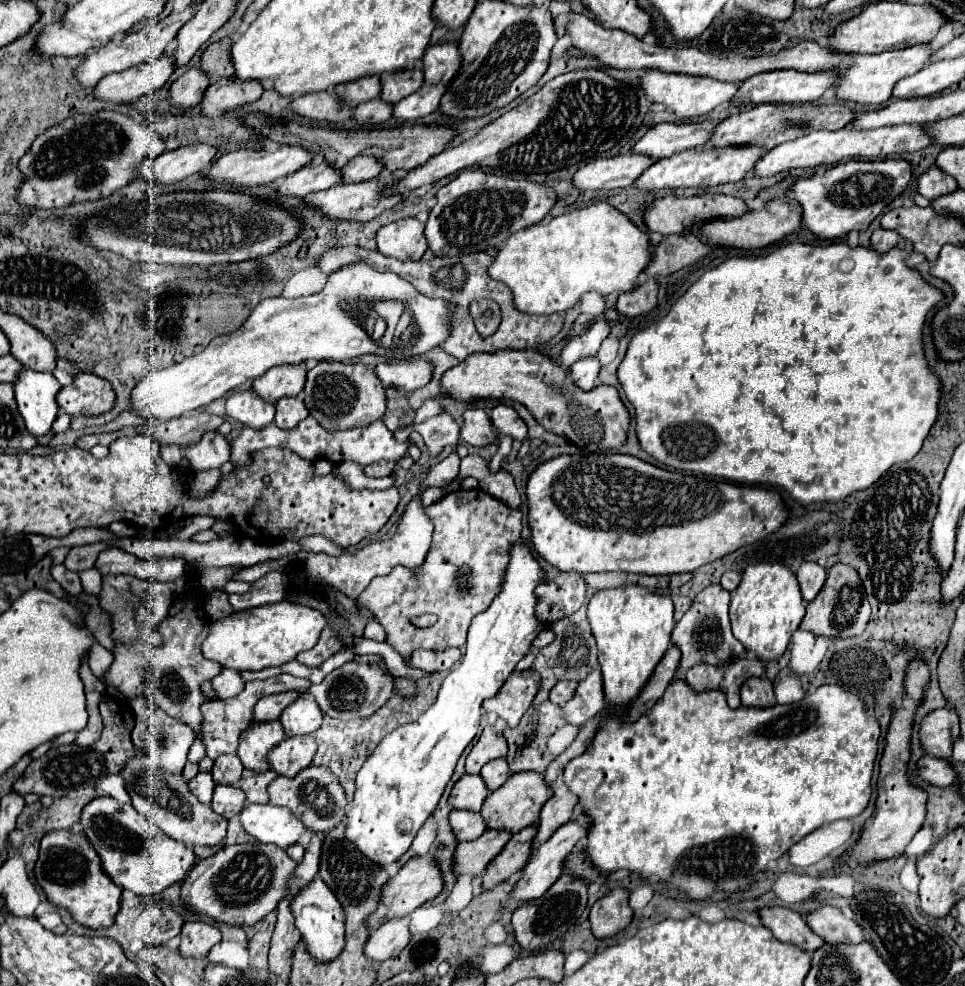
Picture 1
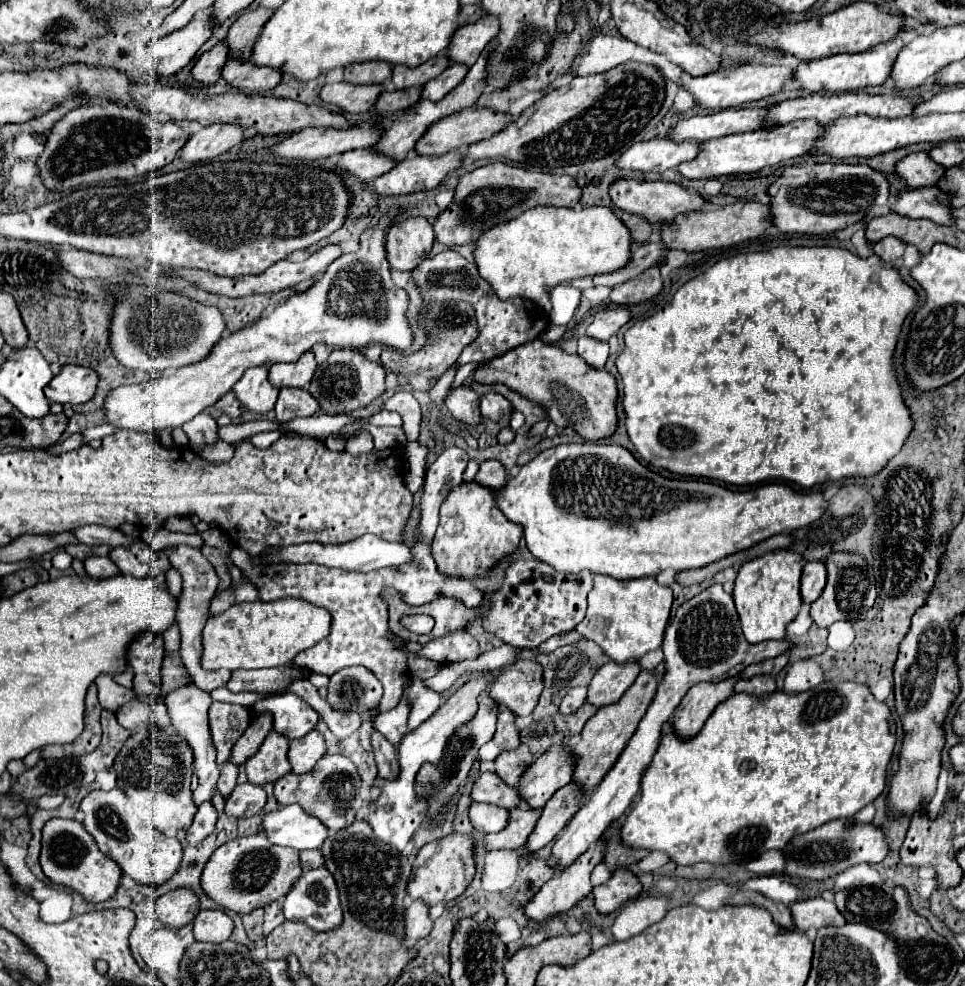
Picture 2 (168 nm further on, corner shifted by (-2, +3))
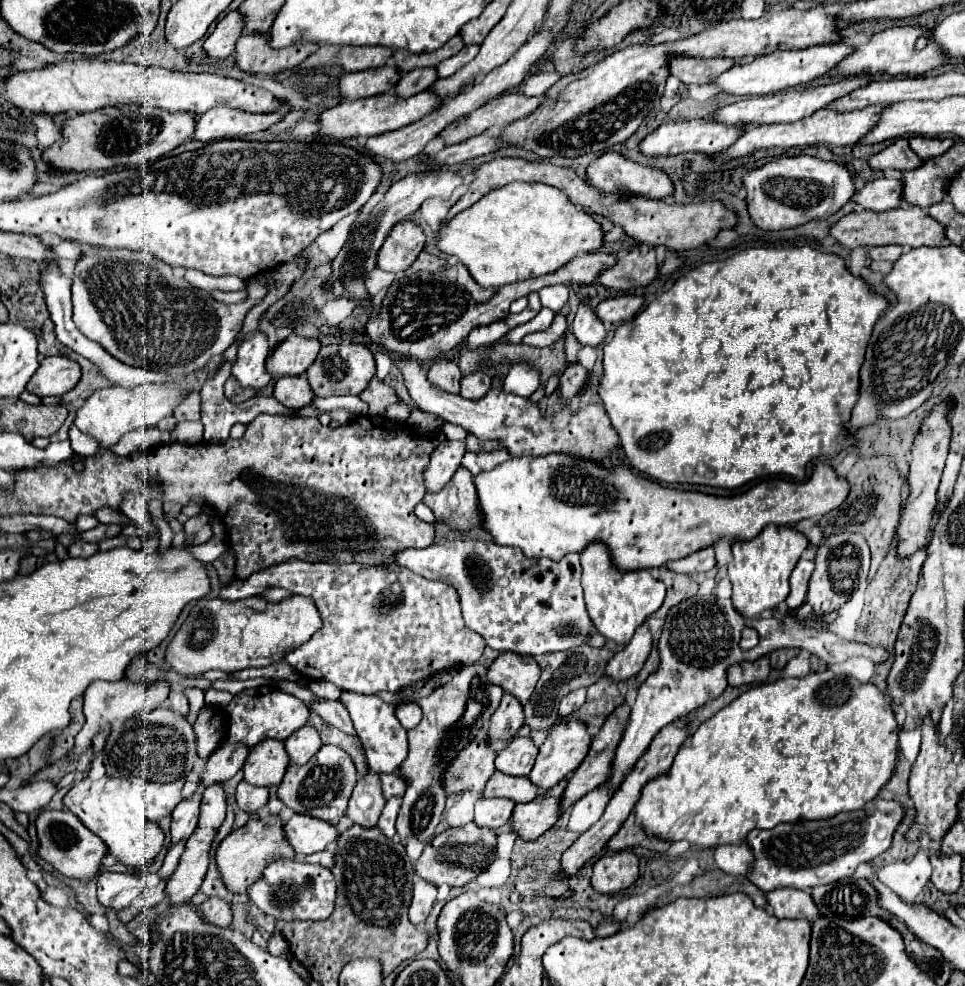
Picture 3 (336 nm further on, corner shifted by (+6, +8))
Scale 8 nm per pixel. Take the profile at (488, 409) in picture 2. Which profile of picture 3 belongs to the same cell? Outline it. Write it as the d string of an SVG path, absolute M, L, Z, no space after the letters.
M476 372L476 374L470 374L470 376L462 378L460 394L464 398L470 398L470 400L480 400L490 388L492 388L492 378L488 374Z

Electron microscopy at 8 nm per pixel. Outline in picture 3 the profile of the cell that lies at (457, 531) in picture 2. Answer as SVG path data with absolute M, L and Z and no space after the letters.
M458 468L450 484L446 484L440 492L426 492L422 502L434 512L436 522L452 530L466 534L478 528L478 524L482 524L482 516L478 516L474 480L466 468Z

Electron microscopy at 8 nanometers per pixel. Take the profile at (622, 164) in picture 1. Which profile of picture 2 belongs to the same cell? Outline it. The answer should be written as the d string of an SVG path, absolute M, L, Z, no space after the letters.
M656 137L650 141L634 143L616 165L630 171L656 171L664 173L666 169L678 167L686 161L692 161L700 153L698 141L672 141L668 137Z

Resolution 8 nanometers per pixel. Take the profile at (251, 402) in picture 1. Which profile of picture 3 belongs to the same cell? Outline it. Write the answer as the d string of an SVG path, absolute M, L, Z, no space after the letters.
M256 332L252 334L252 338L246 338L240 344L236 362L232 366L232 376L240 382L242 388L262 390L272 380L272 376L264 368L266 356L268 356L268 338L264 332Z

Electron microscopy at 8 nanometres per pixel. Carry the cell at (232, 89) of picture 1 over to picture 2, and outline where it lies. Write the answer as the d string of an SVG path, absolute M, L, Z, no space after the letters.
M228 59L222 77L228 79L228 83L236 89L248 89L250 93L266 93L282 81L282 71L272 67L258 67L252 61Z

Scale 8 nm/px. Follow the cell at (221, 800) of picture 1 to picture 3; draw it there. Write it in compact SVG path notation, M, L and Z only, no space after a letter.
M242 780L234 792L234 800L238 804L238 808L242 808L244 812L252 814L256 810L260 810L266 802L268 802L268 788L260 788L260 786L252 786L246 780Z

